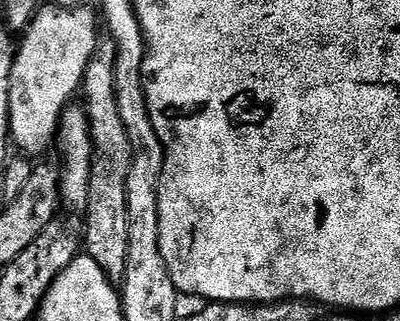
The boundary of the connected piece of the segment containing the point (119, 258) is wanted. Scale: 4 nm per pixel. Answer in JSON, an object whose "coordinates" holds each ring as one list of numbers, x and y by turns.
{"coordinates":[[110,37,100,38,93,57,89,57,81,84,81,97,83,95,93,145,89,193,85,204,87,233,83,233,81,239,85,254,101,265,101,273,105,273,110,283,119,285,125,277,125,265,129,261,129,212,125,205,125,181,131,168,131,146,125,124,121,121,121,112,117,109,116,65,117,49,113,41]]}

